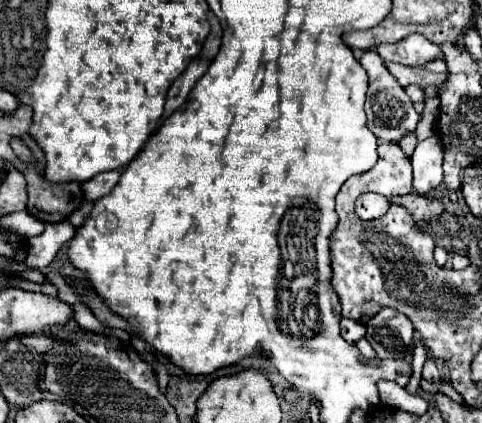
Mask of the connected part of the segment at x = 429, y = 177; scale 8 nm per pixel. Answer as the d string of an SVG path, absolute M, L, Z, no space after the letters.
M438 136L418 142L410 162L414 168L414 190L428 194L442 184L442 142Z

